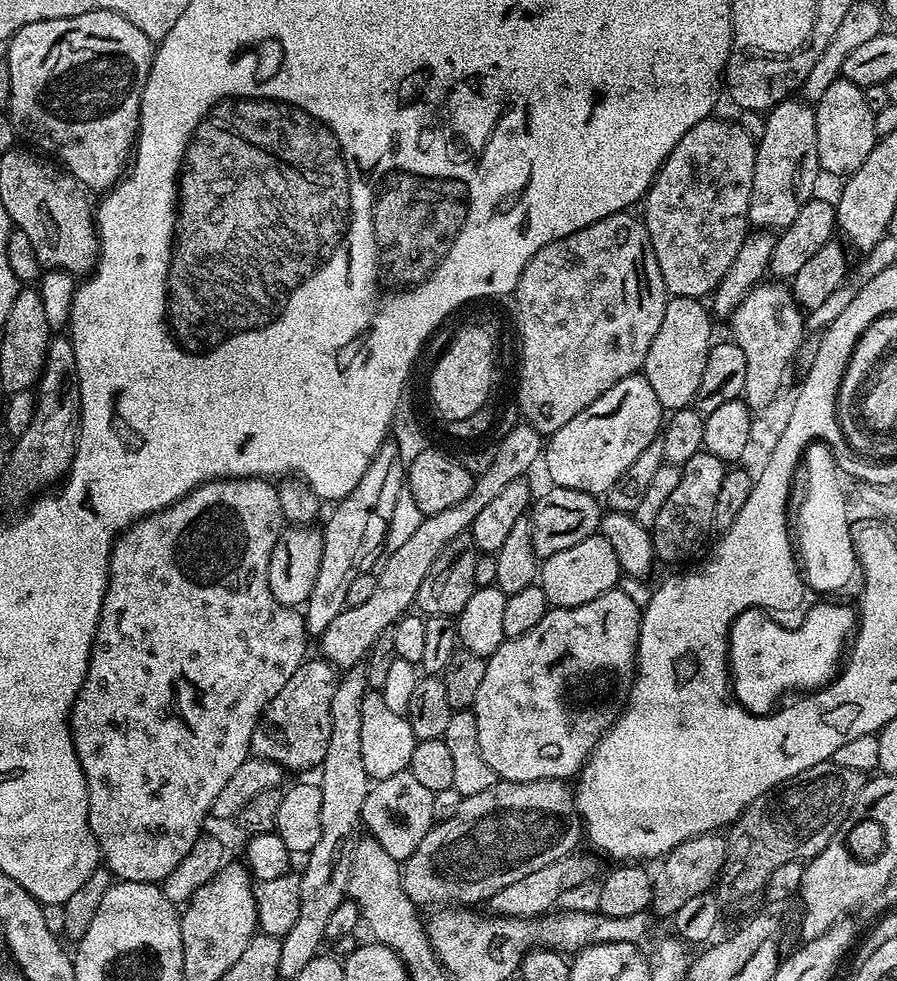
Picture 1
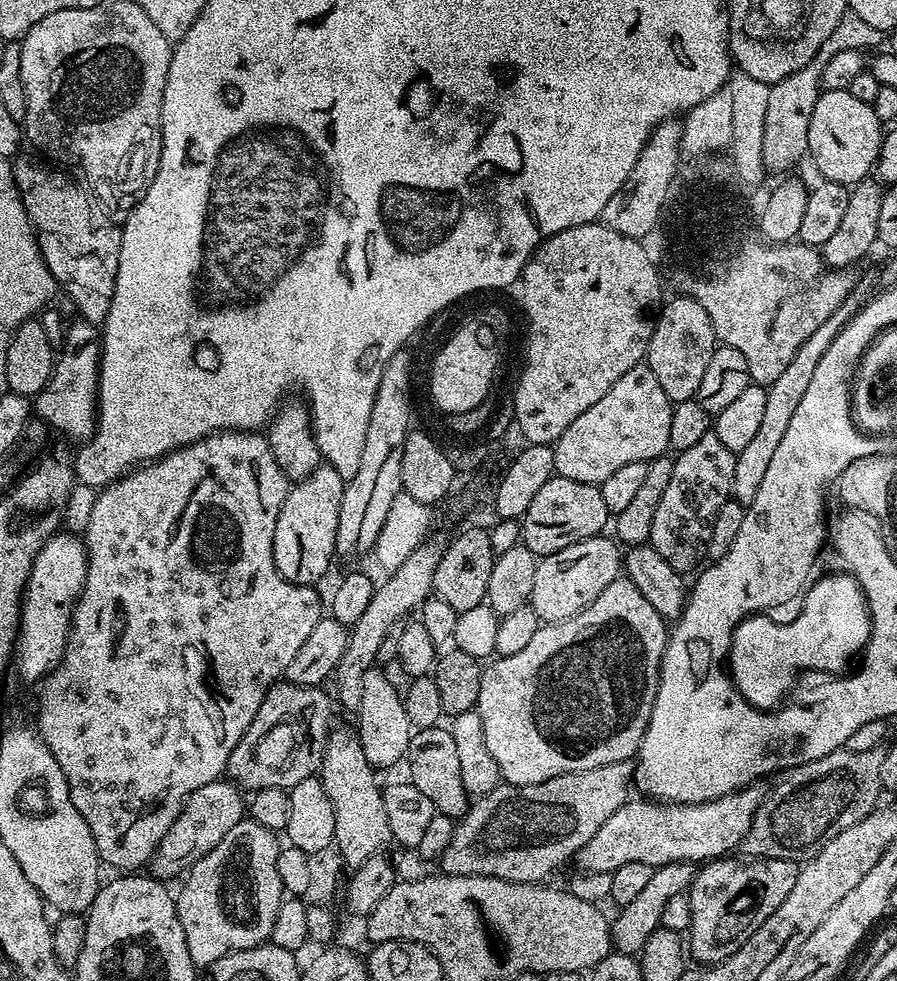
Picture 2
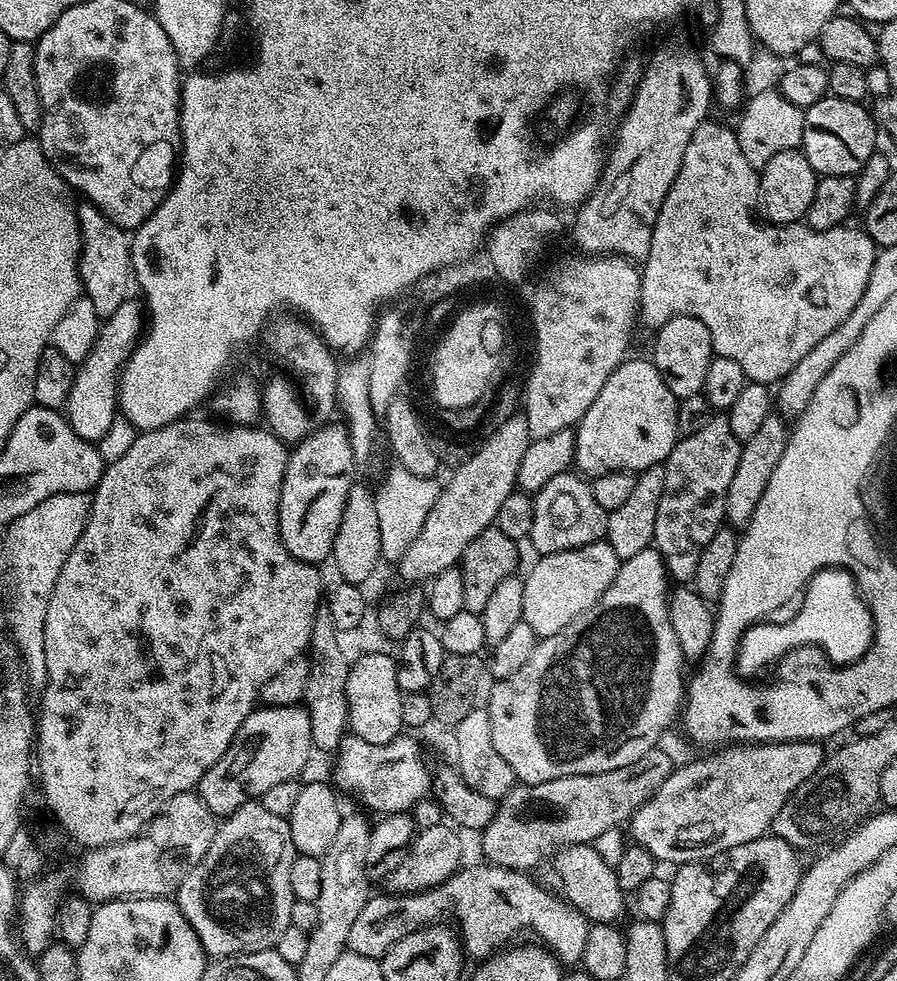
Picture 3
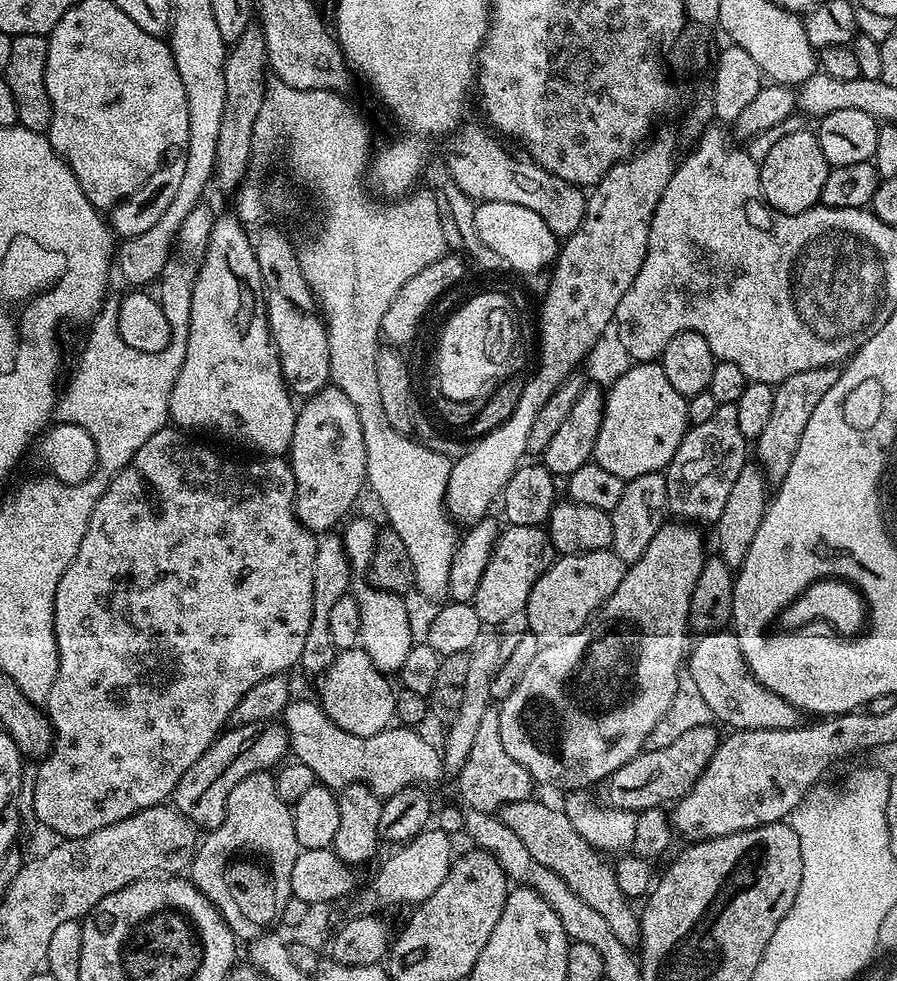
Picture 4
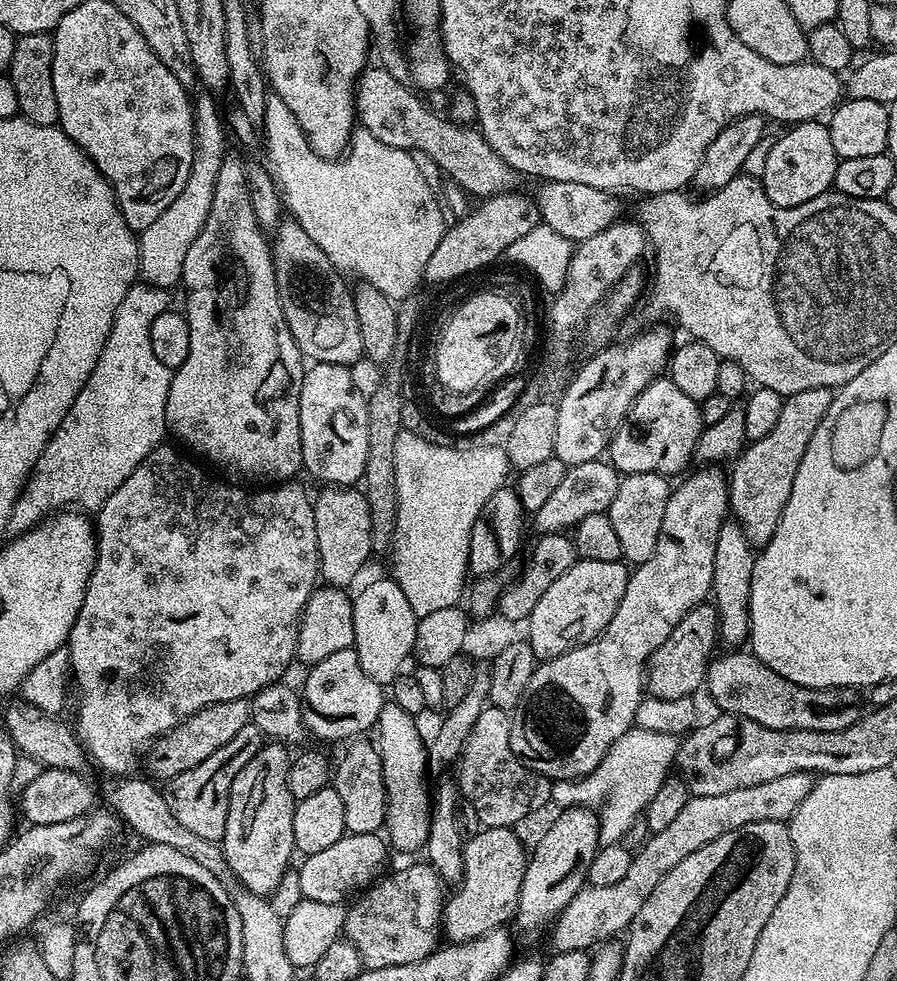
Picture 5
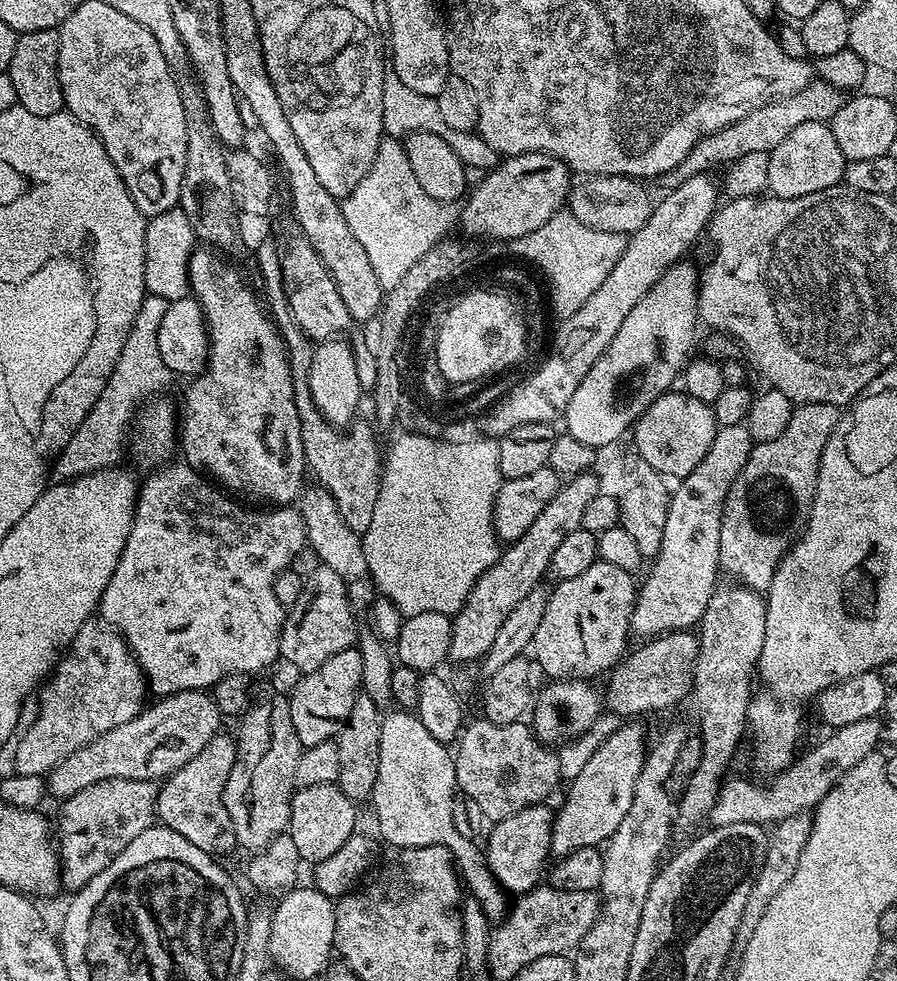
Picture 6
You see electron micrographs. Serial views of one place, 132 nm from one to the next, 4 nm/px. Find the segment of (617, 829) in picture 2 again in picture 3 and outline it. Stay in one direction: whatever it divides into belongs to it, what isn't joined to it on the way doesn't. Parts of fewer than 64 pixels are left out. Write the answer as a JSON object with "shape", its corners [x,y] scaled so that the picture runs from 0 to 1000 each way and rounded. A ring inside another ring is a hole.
{"shape":[[[907,754],[894,756],[867,756],[866,758],[817,758],[804,760],[785,769],[781,775],[750,782],[748,789],[734,801],[734,805],[706,830],[702,837],[705,852],[710,861],[720,865],[737,882],[773,881],[790,877],[794,873],[814,866],[814,862],[827,862],[827,858],[841,858],[860,845],[863,834],[872,822],[916,781],[921,770],[918,757]]]}

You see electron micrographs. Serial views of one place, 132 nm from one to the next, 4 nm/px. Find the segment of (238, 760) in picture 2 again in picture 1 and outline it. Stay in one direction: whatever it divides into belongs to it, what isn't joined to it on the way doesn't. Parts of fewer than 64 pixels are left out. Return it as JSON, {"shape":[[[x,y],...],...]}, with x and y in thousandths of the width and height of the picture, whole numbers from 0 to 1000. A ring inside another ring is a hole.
{"shape":[[[340,672],[339,677],[332,679],[332,683],[328,683],[326,690],[319,694],[319,699],[314,699],[314,703],[310,703],[308,710],[300,716],[281,749],[282,772],[311,779],[318,785],[348,782],[351,784],[360,779],[363,773],[363,760],[368,756],[368,716],[377,696],[377,685],[365,673],[348,672]]]}

